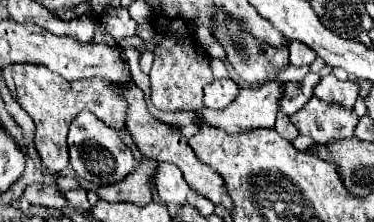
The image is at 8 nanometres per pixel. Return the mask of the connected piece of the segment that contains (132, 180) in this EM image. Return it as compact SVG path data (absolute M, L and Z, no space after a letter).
M143 159L135 165L133 173L125 177L125 181L117 181L117 185L99 187L97 193L105 201L129 201L135 205L147 205L153 199L153 189L149 181L153 179L153 173L157 171L155 161Z

